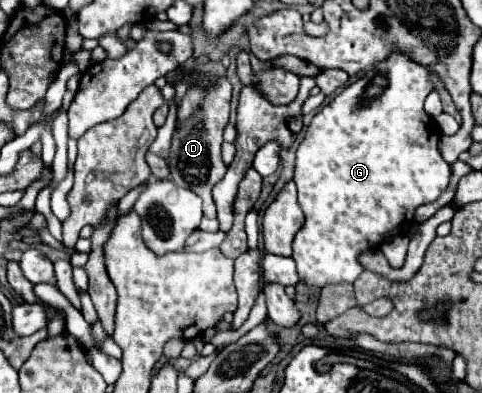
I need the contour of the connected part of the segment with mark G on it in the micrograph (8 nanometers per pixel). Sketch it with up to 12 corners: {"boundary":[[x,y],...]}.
{"boundary":[[401,49],[297,147],[301,281],[353,283],[369,239],[445,191],[429,67]]}

